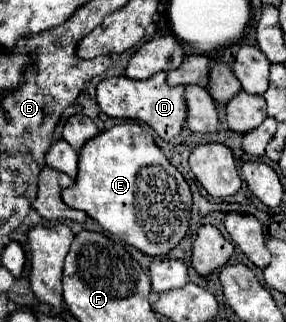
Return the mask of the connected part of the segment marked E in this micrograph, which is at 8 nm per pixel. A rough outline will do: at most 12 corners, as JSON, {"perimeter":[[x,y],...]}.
{"perimeter":[[141,123],[89,139],[61,193],[107,233],[167,255],[191,191]]}

